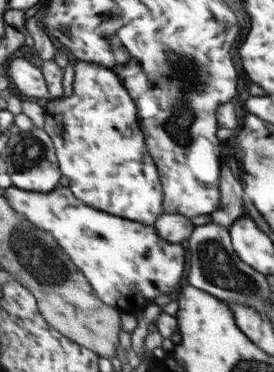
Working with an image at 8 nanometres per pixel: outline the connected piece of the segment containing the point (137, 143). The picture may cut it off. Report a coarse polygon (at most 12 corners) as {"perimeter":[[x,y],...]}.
{"perimeter":[[73,67],[46,123],[68,188],[144,225],[163,185],[112,68]]}

